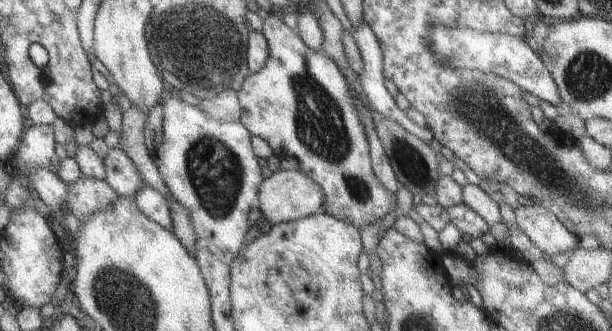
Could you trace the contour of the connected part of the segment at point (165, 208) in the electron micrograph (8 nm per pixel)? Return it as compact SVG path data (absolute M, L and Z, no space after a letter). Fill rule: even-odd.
M143 186L135 195L136 206L151 221L172 231L170 207L166 197L154 187Z

